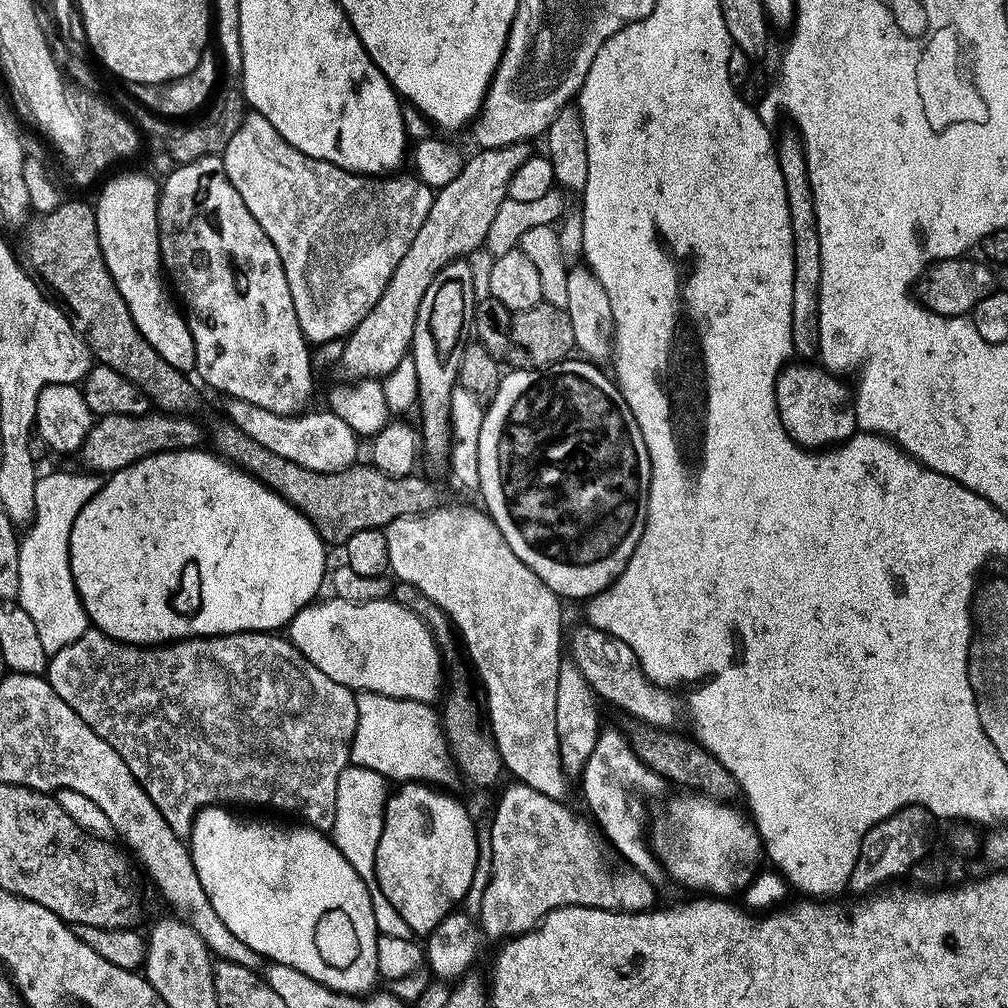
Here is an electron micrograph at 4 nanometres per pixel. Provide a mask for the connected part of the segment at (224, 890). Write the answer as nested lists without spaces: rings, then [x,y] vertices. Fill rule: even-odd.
[[[224,806],[202,809],[197,814],[196,821],[192,823],[190,837],[190,851],[194,870],[198,874],[198,882],[202,882],[202,890],[206,890],[206,898],[210,898],[210,906],[214,910],[214,914],[218,914],[218,918],[222,918],[226,930],[230,930],[230,934],[234,934],[234,938],[246,942],[246,946],[250,946],[250,950],[257,952],[265,961],[294,966],[294,970],[306,974],[306,978],[314,978],[314,982],[318,982],[330,990],[343,992],[345,996],[358,997],[371,993],[377,987],[377,985],[375,986],[376,980],[378,981],[380,976],[378,946],[376,945],[378,933],[368,893],[369,885],[358,874],[358,870],[354,870],[354,866],[350,866],[350,862],[344,857],[342,850],[338,850],[338,846],[333,844],[325,833],[318,832],[315,828],[307,826],[279,828],[276,824],[259,824],[256,820],[239,820],[238,817],[231,816],[228,812],[231,811]]]

